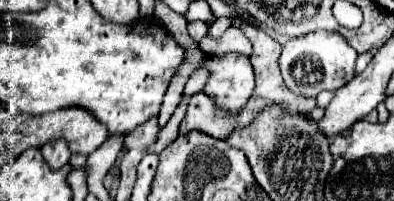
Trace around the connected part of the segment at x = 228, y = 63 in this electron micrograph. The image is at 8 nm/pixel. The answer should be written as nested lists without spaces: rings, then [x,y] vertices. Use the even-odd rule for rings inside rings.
[[[224,53],[214,57],[204,57],[202,65],[208,69],[208,81],[202,93],[216,99],[216,107],[236,115],[248,103],[254,91],[254,71],[250,57],[242,53]]]

